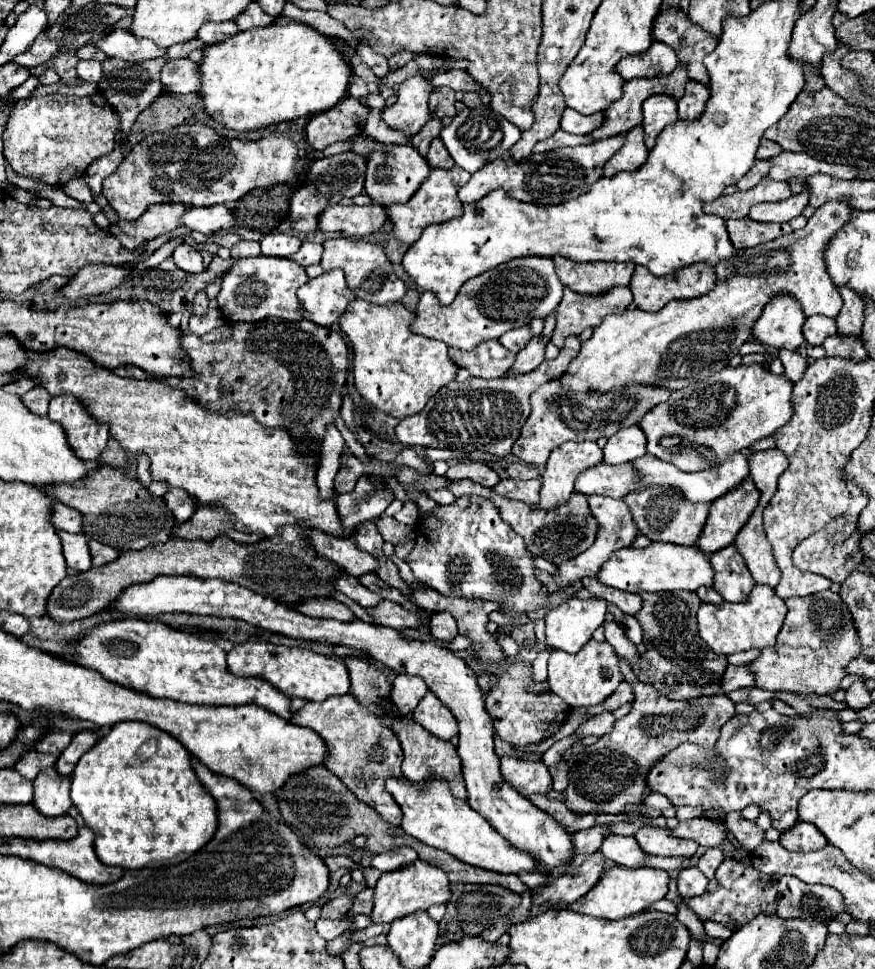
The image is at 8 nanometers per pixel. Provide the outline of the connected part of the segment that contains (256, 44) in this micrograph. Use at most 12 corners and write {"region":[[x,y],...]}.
{"region":[[291,17],[209,45],[201,107],[247,131],[335,107],[351,67]]}

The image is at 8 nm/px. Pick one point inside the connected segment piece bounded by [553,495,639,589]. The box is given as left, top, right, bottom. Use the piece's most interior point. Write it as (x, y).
(617, 529)

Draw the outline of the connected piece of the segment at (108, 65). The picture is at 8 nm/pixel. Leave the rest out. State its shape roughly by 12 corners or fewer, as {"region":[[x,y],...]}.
{"region":[[165,57],[103,61],[99,93],[119,107],[121,137],[163,93]]}

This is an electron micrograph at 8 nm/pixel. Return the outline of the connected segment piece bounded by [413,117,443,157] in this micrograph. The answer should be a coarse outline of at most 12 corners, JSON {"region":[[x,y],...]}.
{"region":[[439,117],[427,125],[413,137],[415,147],[423,157],[443,127]]}

